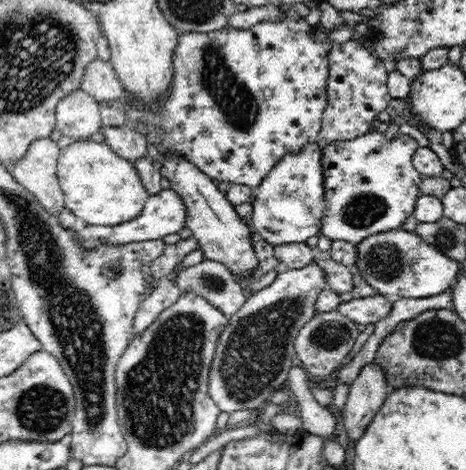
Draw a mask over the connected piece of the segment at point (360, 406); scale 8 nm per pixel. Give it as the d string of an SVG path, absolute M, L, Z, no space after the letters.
M375 361L363 366L349 389L342 415L343 425L348 437L356 442L383 406L391 389L383 367Z

